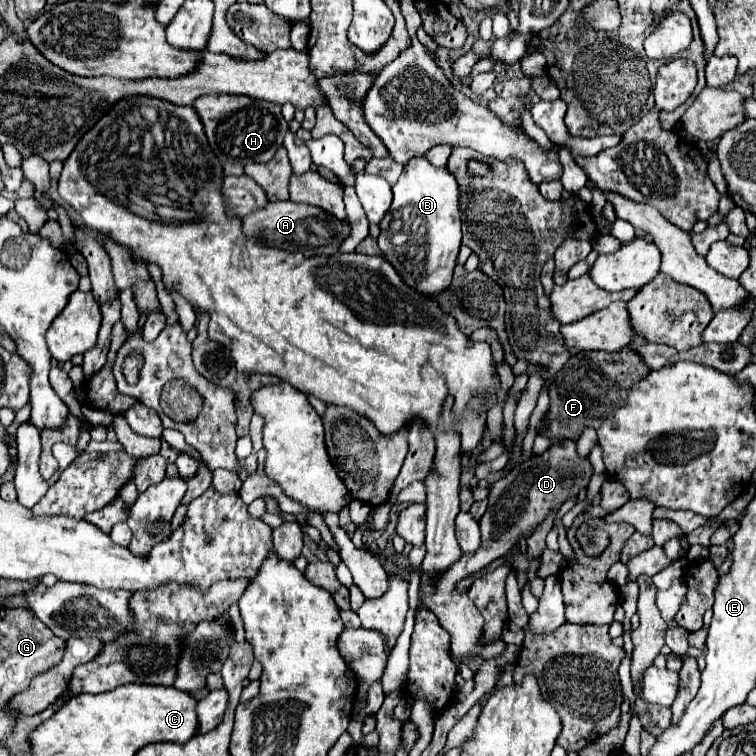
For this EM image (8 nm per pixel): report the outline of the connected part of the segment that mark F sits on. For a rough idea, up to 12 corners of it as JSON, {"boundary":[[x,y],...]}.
{"boundary":[[632,348],[578,352],[550,384],[548,438],[598,430],[650,374]]}

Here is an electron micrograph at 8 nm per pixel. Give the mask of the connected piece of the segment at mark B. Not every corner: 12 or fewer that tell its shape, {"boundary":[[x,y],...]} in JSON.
{"boundary":[[414,156],[378,246],[408,286],[438,296],[460,250],[460,186]]}

